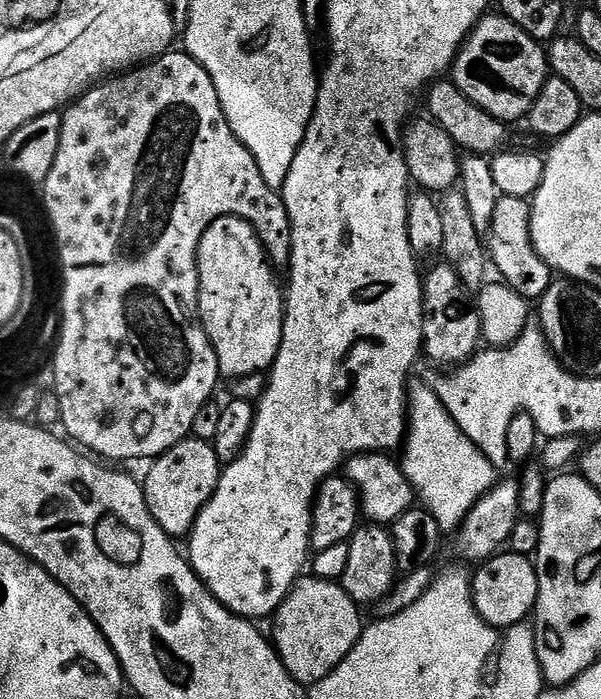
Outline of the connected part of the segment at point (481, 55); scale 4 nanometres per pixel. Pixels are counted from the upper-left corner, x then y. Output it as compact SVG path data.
M503 14L485 15L456 53L454 82L482 110L505 122L523 121L538 90L550 75L548 57L541 41L526 34Z

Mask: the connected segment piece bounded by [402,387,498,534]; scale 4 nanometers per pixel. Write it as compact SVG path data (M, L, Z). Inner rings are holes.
M431 387L411 389L407 405L408 427L402 445L402 467L417 501L436 519L445 533L455 533L464 515L498 480L498 469L470 442Z

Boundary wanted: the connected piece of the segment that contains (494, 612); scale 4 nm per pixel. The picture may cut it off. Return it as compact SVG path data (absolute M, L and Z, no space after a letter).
M511 550L501 551L491 560L483 561L472 576L472 601L477 614L492 628L512 630L515 624L533 615L538 598L535 563L529 557Z

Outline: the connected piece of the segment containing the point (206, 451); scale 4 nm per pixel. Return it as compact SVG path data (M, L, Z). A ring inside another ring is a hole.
M195 438L179 440L173 448L155 457L150 467L152 469L142 476L142 487L146 506L154 522L162 526L167 536L187 537L192 531L198 514L210 502L220 481L222 462L218 458L216 449L207 440Z

